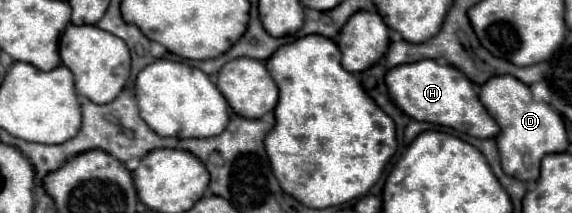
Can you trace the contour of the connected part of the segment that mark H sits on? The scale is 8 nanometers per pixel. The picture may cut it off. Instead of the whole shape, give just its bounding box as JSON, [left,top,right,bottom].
[386,59,500,139]

